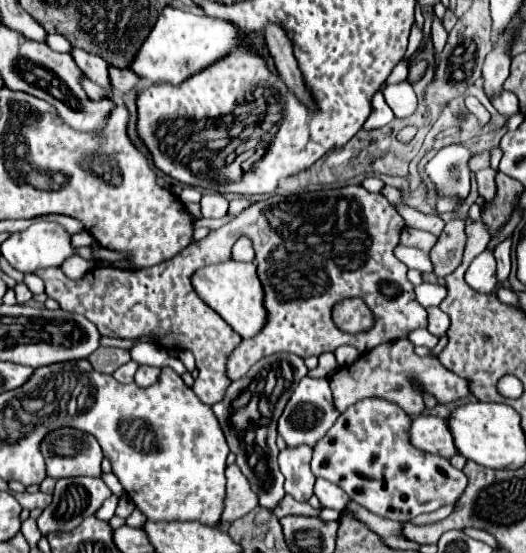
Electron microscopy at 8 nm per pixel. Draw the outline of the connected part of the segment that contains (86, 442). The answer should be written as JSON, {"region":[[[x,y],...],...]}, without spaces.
{"region":[[[63,427],[45,435],[41,453],[49,477],[101,477],[103,453],[97,439],[85,431]]]}

